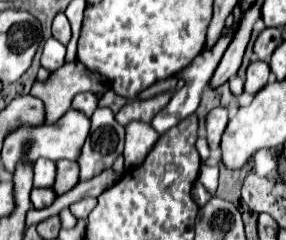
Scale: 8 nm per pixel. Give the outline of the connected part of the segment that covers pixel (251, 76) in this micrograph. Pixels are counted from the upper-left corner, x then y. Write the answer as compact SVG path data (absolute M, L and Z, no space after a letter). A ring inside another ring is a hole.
M252 61L246 69L244 91L252 95L258 93L268 83L268 77L270 77L270 65L266 61Z

